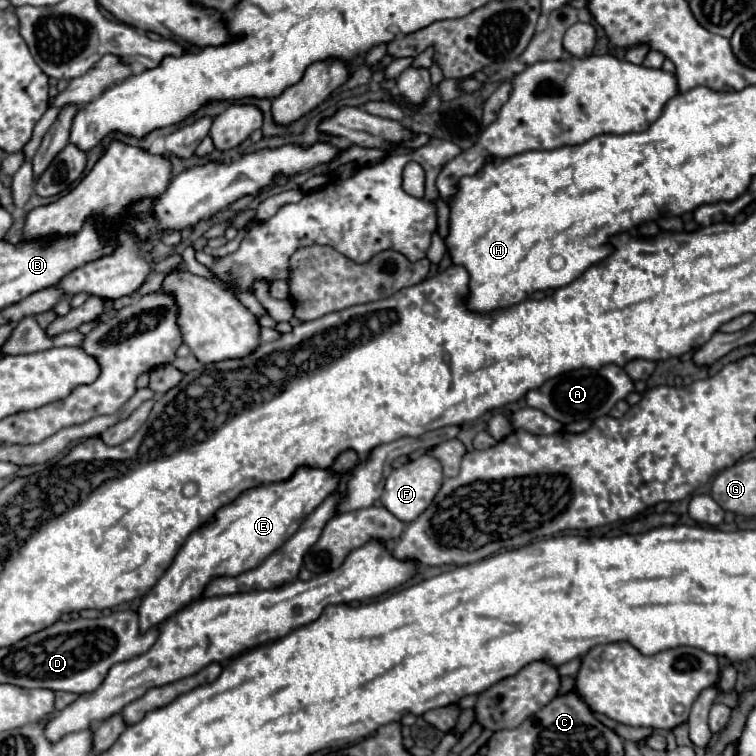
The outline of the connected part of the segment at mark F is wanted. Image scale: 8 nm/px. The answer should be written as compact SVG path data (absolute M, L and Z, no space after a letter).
M425 454L425 456L417 458L417 460L407 462L407 464L401 466L401 468L395 468L395 470L389 474L389 478L387 478L387 482L385 482L385 490L383 490L383 494L381 494L381 502L383 502L383 506L385 506L391 514L395 514L401 522L413 522L413 520L431 504L431 500L435 498L437 490L441 488L441 482L443 482L441 464L439 464L433 456Z

